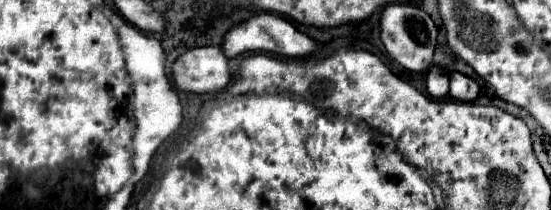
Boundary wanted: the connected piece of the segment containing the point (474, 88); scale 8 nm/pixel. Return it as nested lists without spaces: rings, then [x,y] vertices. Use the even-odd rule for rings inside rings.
[[[452,73],[450,75],[450,95],[458,101],[474,101],[478,97],[478,83],[462,73]]]

